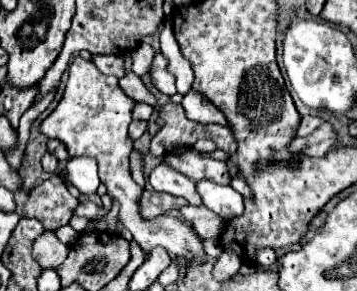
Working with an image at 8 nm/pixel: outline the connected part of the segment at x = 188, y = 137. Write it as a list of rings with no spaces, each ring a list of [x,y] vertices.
[[[167,103],[159,111],[165,125],[159,129],[159,133],[151,139],[151,153],[163,157],[165,153],[171,153],[179,147],[193,147],[197,139],[213,139],[219,149],[233,155],[237,145],[233,141],[231,129],[223,125],[203,125],[195,123],[185,117],[185,111],[177,103]]]

